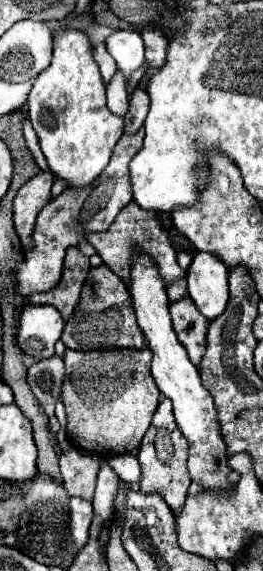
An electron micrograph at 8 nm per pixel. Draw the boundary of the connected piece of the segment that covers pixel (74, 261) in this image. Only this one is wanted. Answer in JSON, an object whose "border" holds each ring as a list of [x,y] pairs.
{"border":[[[70,247],[70,251],[66,251],[60,283],[54,287],[54,291],[32,295],[28,298],[29,302],[52,305],[60,311],[63,319],[68,321],[74,311],[74,305],[78,303],[80,289],[88,275],[88,269],[90,269],[90,259],[82,255],[78,247]]]}

